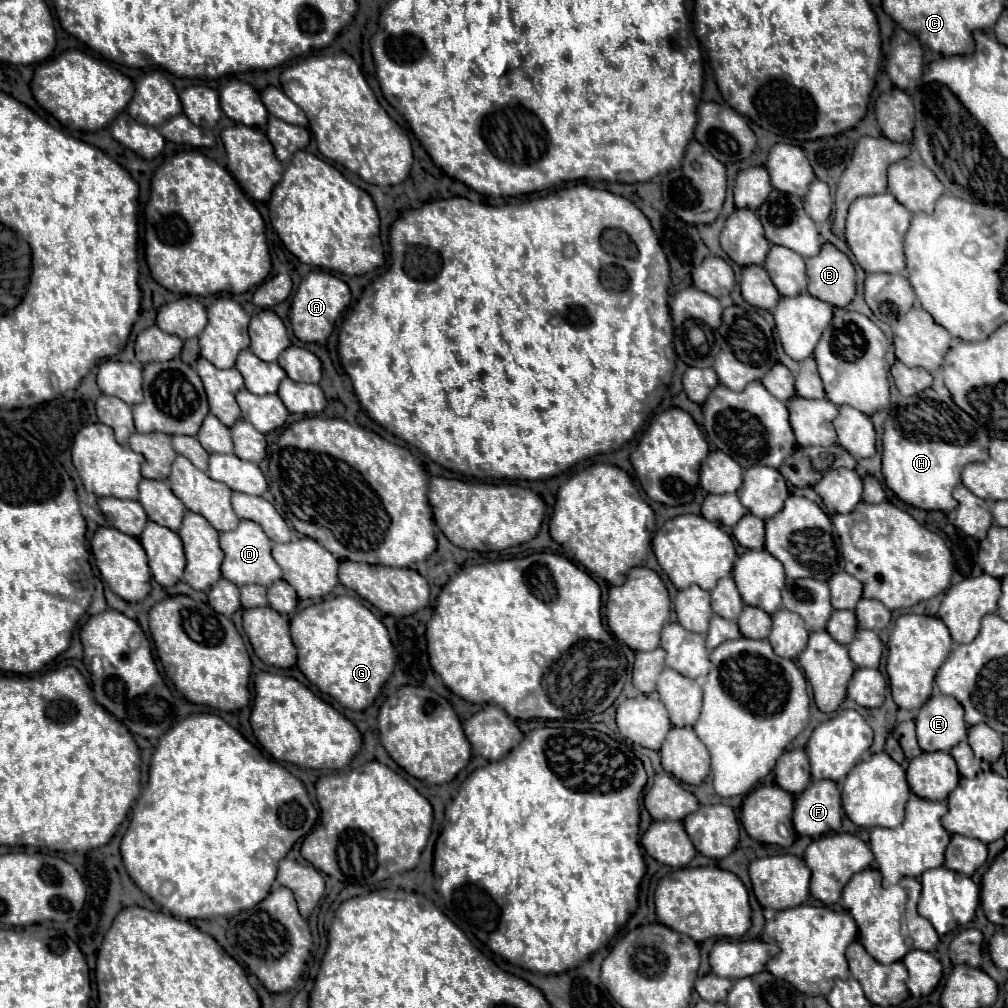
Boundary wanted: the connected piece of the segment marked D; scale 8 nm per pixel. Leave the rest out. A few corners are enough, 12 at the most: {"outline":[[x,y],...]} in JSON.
{"outline":[[259,524],[221,532],[223,578],[271,586],[281,568]]}

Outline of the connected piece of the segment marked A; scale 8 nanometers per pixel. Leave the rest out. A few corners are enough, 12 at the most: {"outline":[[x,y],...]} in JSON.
{"outline":[[309,272],[291,300],[301,342],[325,344],[351,292],[329,272]]}

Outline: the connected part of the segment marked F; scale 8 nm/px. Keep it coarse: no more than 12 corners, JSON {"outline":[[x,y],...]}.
{"outline":[[833,780],[811,782],[795,798],[793,828],[823,836],[841,828]]}

